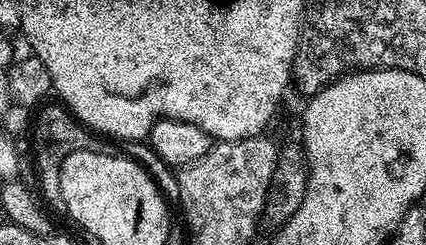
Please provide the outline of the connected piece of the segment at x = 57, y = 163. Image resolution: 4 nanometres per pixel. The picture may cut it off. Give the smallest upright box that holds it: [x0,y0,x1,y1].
[34,105,116,215]

